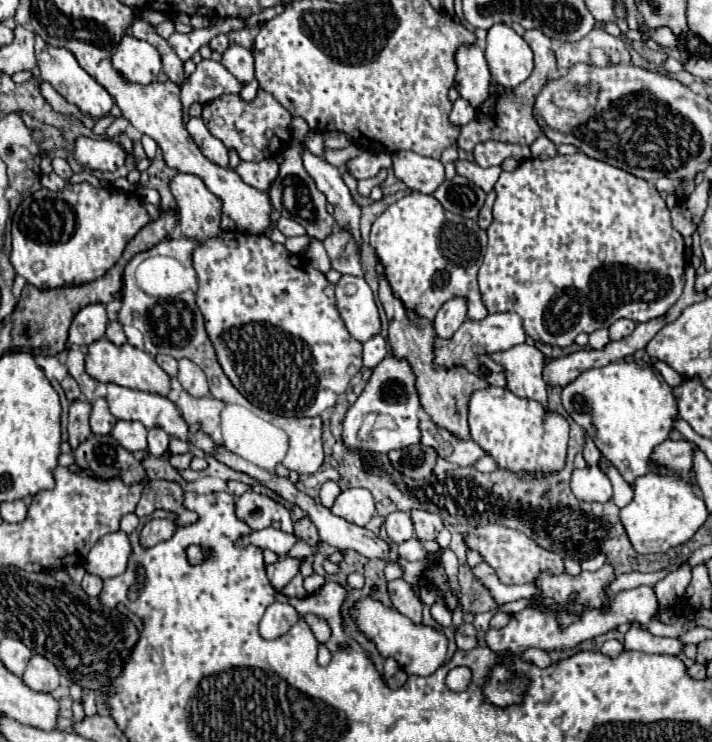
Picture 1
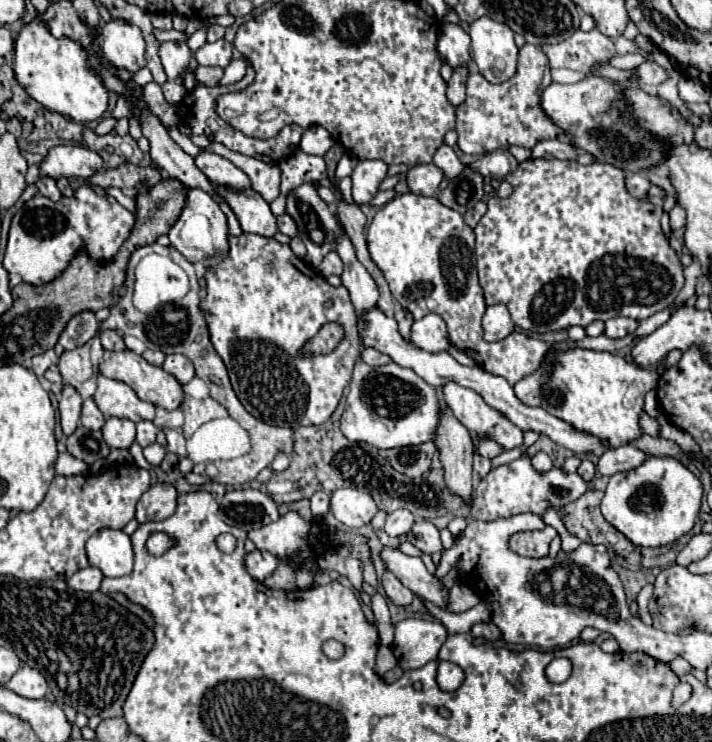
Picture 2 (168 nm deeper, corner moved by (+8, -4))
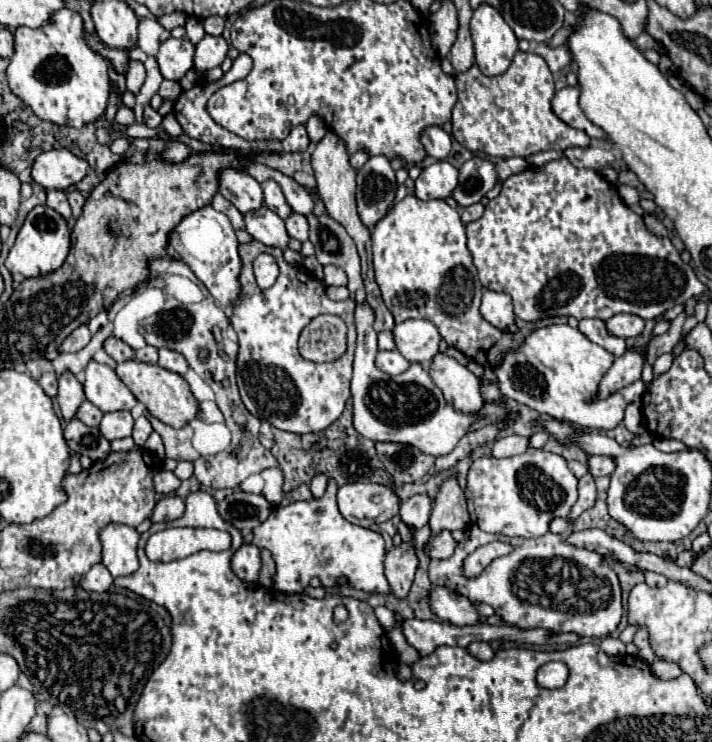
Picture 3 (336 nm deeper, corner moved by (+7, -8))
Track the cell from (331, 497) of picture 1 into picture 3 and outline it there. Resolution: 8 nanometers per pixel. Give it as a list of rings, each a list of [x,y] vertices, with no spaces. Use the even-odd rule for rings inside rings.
[[[315,475],[313,481],[311,481],[311,491],[313,491],[313,497],[315,499],[321,499],[321,495],[325,493],[327,489],[327,475]]]

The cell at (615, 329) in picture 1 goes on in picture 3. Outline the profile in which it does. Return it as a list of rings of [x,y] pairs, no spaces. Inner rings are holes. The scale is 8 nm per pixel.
[[[619,313],[607,321],[609,333],[615,337],[623,337],[623,339],[639,337],[643,333],[643,327],[645,327],[645,321],[641,317],[627,315],[627,313]]]

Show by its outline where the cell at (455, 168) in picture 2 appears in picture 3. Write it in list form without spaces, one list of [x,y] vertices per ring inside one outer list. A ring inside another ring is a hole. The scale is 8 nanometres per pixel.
[[[429,127],[421,135],[421,143],[425,145],[427,155],[435,157],[437,161],[443,161],[451,151],[451,137],[441,127]]]

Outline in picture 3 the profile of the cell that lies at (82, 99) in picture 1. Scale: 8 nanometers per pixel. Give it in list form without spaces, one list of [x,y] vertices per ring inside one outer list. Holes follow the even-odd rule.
[[[59,9],[45,27],[17,27],[15,53],[7,67],[11,91],[23,99],[39,119],[55,125],[83,127],[97,121],[109,99],[109,63],[83,41],[83,21],[71,9]]]

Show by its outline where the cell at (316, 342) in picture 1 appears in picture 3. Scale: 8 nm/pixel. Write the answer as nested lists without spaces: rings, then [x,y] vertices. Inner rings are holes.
[[[249,241],[239,245],[241,255],[241,293],[233,303],[231,327],[239,335],[239,353],[237,353],[237,385],[247,411],[261,419],[269,421],[273,427],[291,433],[315,433],[327,429],[345,409],[351,381],[351,365],[355,351],[355,325],[353,325],[353,299],[331,301],[325,293],[325,285],[313,275],[301,271],[295,265],[289,265],[283,259],[283,249],[265,247],[259,241]],[[259,253],[269,253],[277,259],[281,275],[269,289],[259,289],[253,275],[253,261]],[[331,313],[339,315],[347,323],[347,351],[341,359],[333,363],[311,363],[305,361],[297,351],[297,339],[301,331],[317,315]]]

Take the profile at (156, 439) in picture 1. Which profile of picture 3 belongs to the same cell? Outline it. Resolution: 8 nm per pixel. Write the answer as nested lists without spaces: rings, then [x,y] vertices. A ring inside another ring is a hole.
[[[141,415],[137,421],[135,421],[135,427],[133,427],[133,441],[135,441],[135,445],[137,447],[143,447],[145,445],[145,441],[147,441],[147,437],[153,433],[153,427],[151,427],[151,423],[149,423],[149,419],[145,417],[145,415]]]

